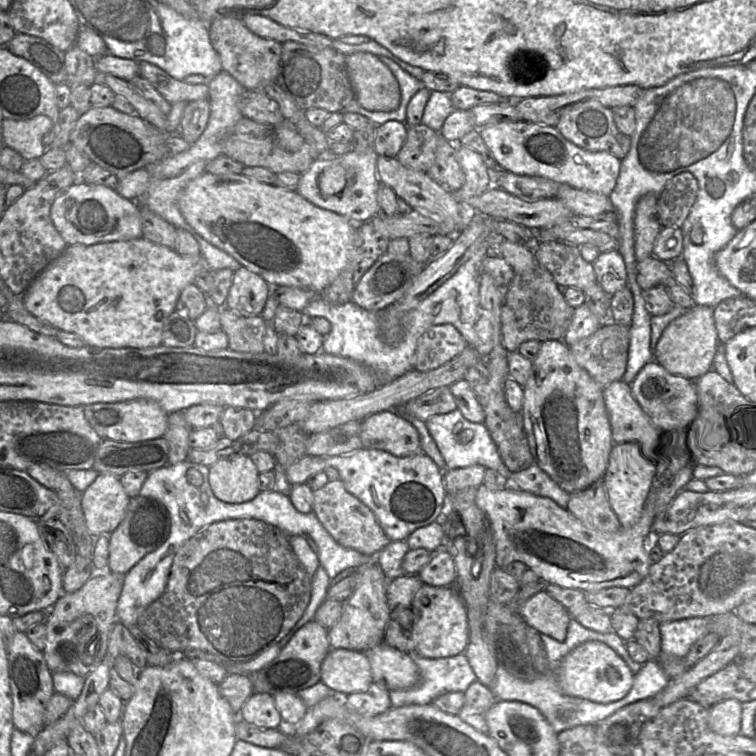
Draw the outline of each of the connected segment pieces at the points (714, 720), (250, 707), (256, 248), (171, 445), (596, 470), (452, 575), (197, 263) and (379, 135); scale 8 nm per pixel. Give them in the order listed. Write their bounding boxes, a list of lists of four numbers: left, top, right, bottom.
[[709,698,742,736],[238,692,283,729],[178,171,357,295],[163,410,192,465],[520,340,614,494],[418,548,457,586],[22,238,208,348],[374,120,408,157]]

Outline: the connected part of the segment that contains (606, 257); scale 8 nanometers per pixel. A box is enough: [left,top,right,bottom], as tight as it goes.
[593,250,627,295]

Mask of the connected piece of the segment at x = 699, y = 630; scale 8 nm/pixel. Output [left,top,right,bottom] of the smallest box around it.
[660,617,709,659]

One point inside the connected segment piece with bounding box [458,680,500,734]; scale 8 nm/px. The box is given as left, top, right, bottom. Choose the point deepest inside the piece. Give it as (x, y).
(479, 698)

